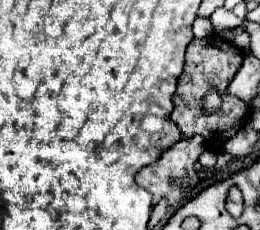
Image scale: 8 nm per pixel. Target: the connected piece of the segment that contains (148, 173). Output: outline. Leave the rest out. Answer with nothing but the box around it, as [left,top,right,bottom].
[136,136,206,204]

